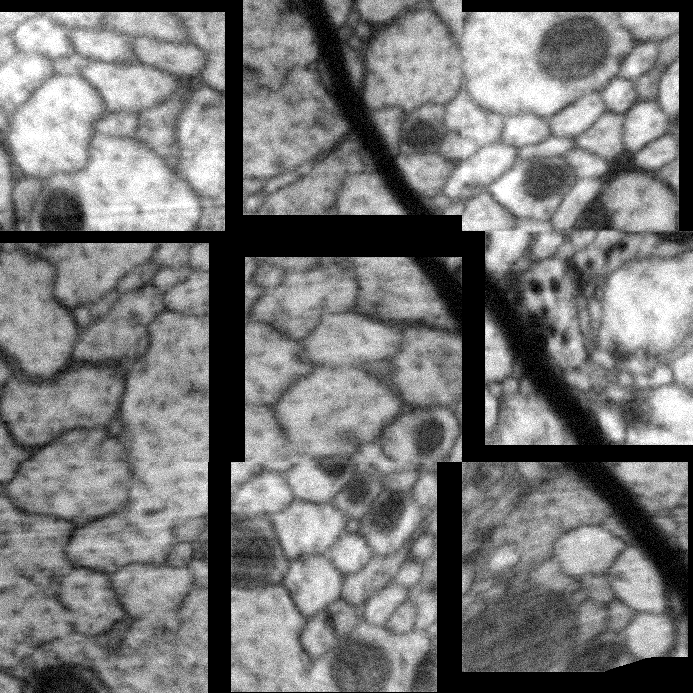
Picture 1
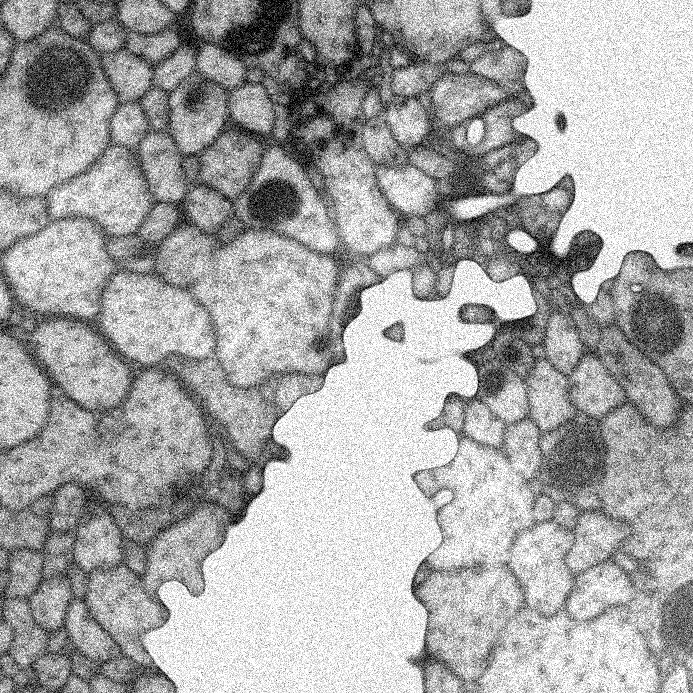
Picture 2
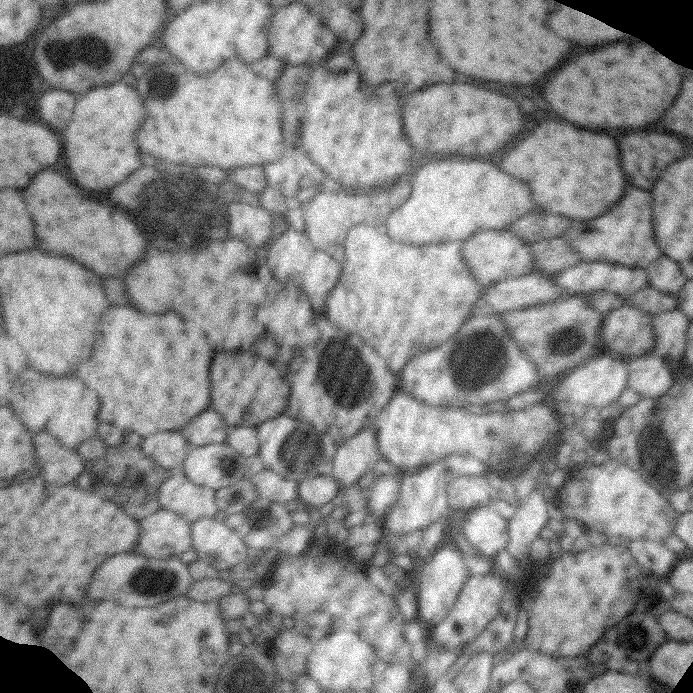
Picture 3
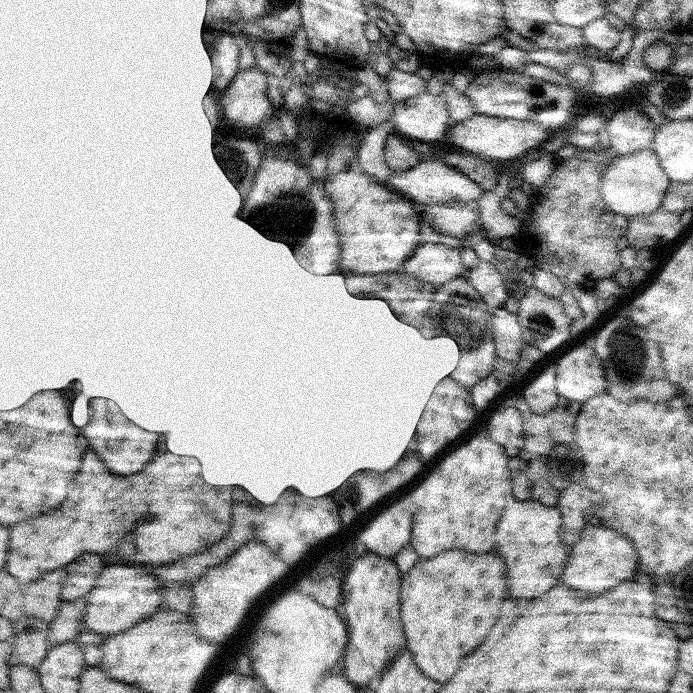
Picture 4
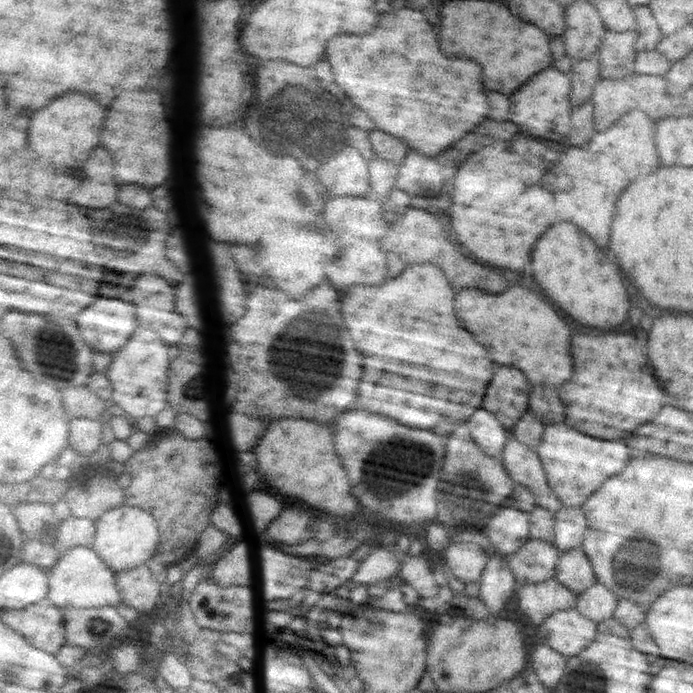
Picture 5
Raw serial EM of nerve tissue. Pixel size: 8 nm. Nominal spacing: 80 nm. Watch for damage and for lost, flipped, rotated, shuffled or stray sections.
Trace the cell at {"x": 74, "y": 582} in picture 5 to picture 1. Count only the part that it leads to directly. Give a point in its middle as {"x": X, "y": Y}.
{"x": 637, "y": 574}

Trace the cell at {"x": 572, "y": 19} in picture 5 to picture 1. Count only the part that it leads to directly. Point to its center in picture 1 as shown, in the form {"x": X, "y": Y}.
{"x": 42, "y": 36}

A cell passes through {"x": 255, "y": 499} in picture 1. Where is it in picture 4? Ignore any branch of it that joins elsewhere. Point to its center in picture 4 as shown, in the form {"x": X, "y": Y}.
{"x": 508, "y": 428}

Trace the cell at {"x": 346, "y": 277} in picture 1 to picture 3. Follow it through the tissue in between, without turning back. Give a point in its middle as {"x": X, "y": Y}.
{"x": 291, "y": 261}

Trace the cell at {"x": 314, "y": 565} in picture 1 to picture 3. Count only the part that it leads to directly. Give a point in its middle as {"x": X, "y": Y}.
{"x": 166, "y": 536}

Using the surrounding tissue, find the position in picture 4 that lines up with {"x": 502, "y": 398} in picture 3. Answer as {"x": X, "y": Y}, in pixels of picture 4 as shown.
{"x": 296, "y": 171}

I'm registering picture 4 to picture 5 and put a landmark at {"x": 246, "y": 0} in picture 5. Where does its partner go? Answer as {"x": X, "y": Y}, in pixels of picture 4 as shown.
{"x": 344, "y": 680}

